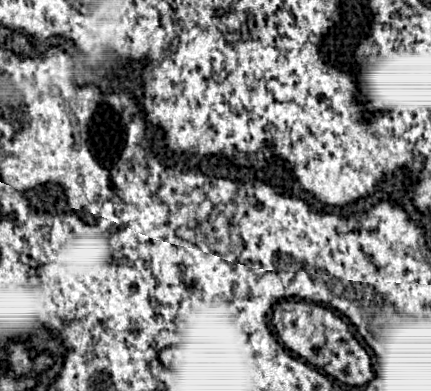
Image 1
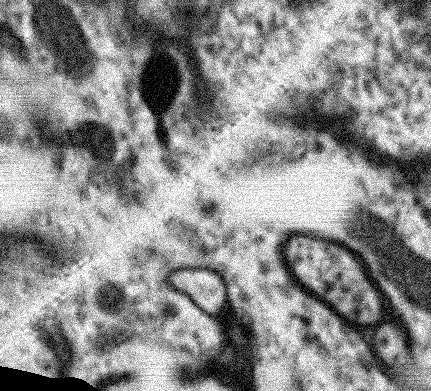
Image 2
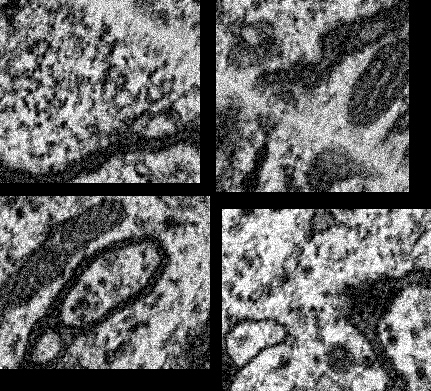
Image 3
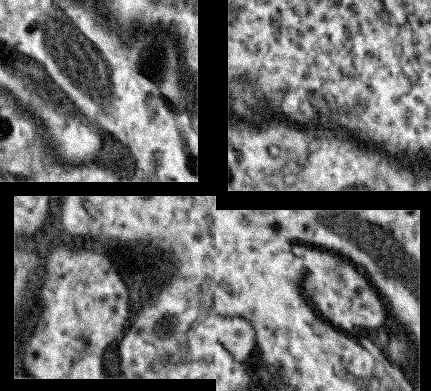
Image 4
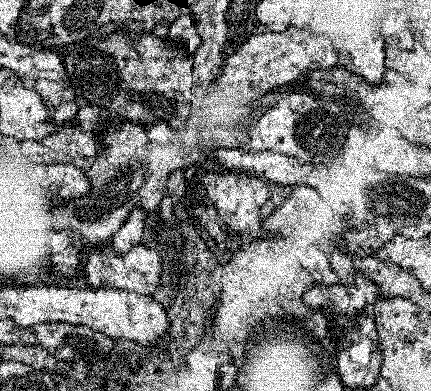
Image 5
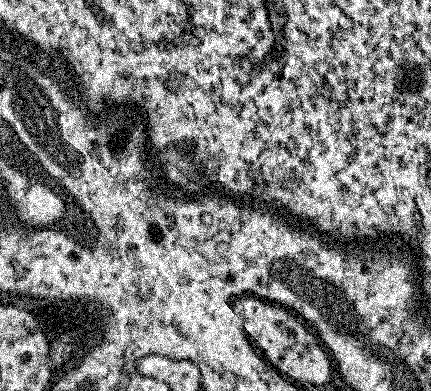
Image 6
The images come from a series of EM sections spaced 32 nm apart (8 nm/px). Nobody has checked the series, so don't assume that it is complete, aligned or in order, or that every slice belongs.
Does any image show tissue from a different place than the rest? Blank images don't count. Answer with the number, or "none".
5

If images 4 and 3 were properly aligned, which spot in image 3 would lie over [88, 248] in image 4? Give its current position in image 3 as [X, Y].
[417, 278]

